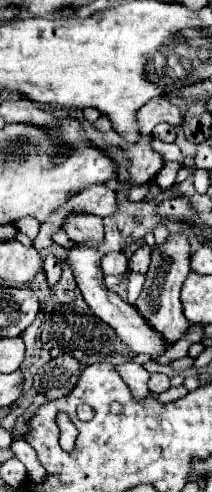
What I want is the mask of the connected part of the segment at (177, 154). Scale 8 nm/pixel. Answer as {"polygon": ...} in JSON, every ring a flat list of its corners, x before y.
{"polygon":[[150,135,151,146,160,153,164,162,176,161,184,166,184,159,179,147,175,143,164,143]]}

